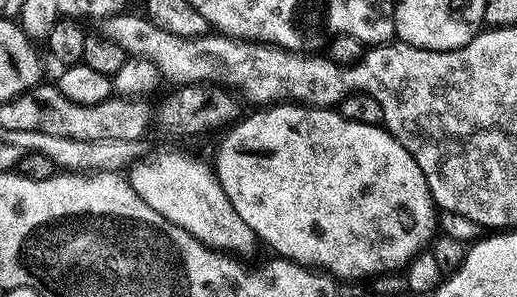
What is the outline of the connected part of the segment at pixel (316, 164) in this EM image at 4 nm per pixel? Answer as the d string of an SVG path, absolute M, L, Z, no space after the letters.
M288 101L254 108L251 111L247 118L239 117L221 135L223 138L218 142L218 151L214 154L212 169L214 175L218 177L220 188L224 188L224 196L228 196L236 216L240 216L240 220L244 220L244 224L248 224L248 228L252 228L255 239L259 243L267 242L274 249L273 253L277 257L287 258L290 262L298 262L307 268L317 268L338 280L362 277L365 279L367 276L401 271L409 266L411 259L429 247L438 230L438 214L434 197L430 195L424 172L420 172L420 164L416 164L416 160L412 160L408 148L404 148L404 144L396 141L389 130L382 126L349 122L334 108L304 106Z

